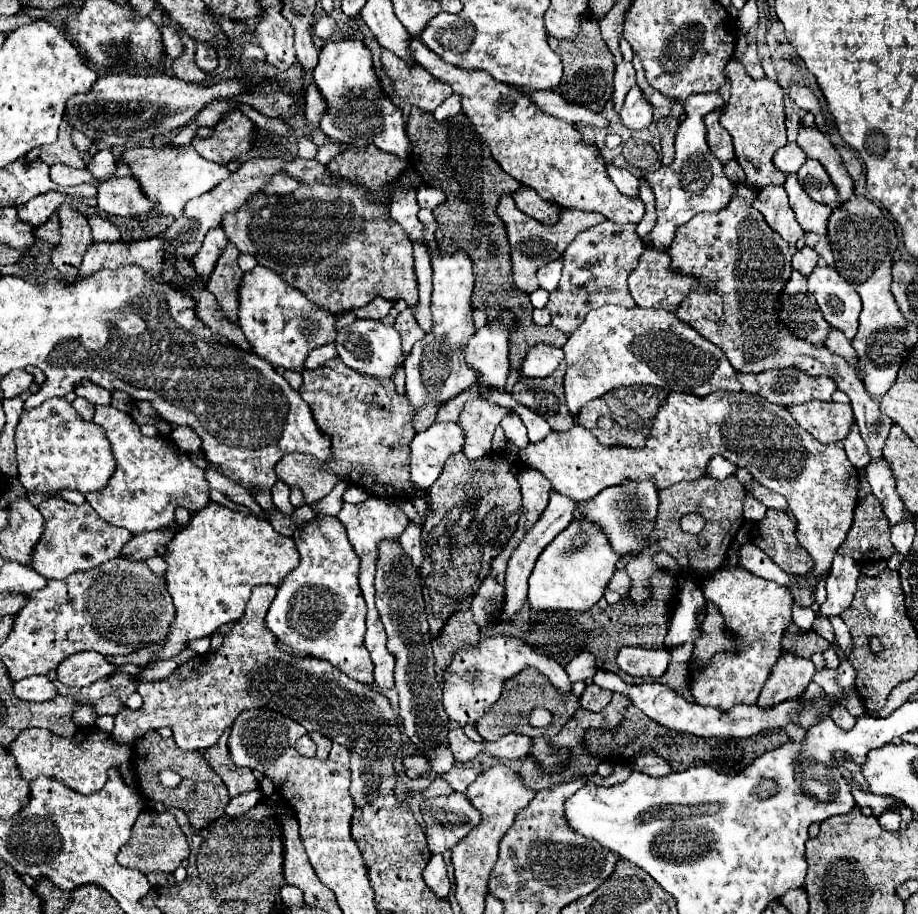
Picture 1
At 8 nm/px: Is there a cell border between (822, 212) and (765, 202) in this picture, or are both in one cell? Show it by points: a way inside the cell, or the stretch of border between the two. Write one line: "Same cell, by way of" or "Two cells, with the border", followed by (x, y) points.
Two cells, with the border (783, 186), (788, 194), (789, 204), (795, 213), (796, 221), (800, 223), (801, 228), (805, 232)

